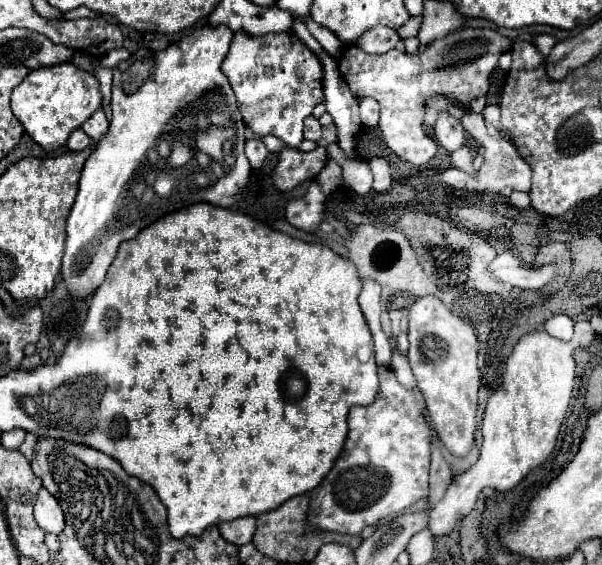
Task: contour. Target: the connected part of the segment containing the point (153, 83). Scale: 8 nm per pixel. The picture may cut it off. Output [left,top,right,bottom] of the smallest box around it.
[62,25,250,301]

